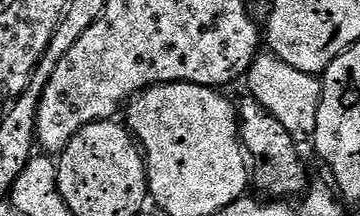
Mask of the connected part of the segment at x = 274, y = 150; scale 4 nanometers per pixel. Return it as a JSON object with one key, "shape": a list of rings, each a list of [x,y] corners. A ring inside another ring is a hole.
{"shape":[[[252,102],[241,108],[243,121],[243,140],[249,151],[250,159],[259,167],[259,173],[254,173],[253,180],[259,183],[263,192],[268,192],[271,198],[295,198],[298,192],[306,193],[307,164],[299,153],[299,144],[293,133],[272,112],[268,112],[262,104]]]}

